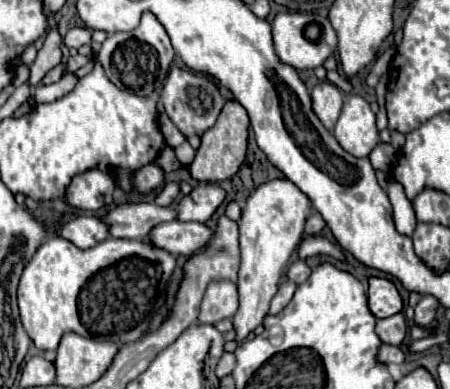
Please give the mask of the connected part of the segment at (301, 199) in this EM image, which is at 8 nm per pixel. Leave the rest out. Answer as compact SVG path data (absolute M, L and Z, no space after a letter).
M269 180L249 194L239 218L239 242L241 242L241 270L239 270L239 310L233 316L233 328L237 342L243 342L269 312L269 302L277 292L279 278L293 250L303 238L305 220L311 212L311 200L291 180Z

